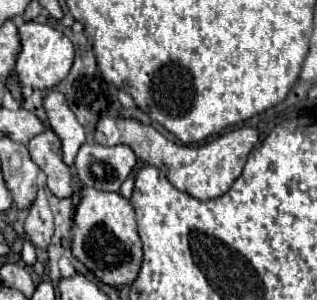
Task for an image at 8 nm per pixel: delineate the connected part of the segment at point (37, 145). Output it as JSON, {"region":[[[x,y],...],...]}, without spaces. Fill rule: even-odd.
{"region":[[[47,129],[47,131],[39,133],[37,137],[33,137],[27,143],[27,149],[29,149],[31,159],[47,175],[47,185],[53,191],[53,195],[59,197],[59,199],[71,197],[73,195],[73,189],[69,185],[71,171],[61,161],[61,141],[59,141],[59,137],[51,129]],[[55,145],[57,145],[57,151],[55,151]]]}

